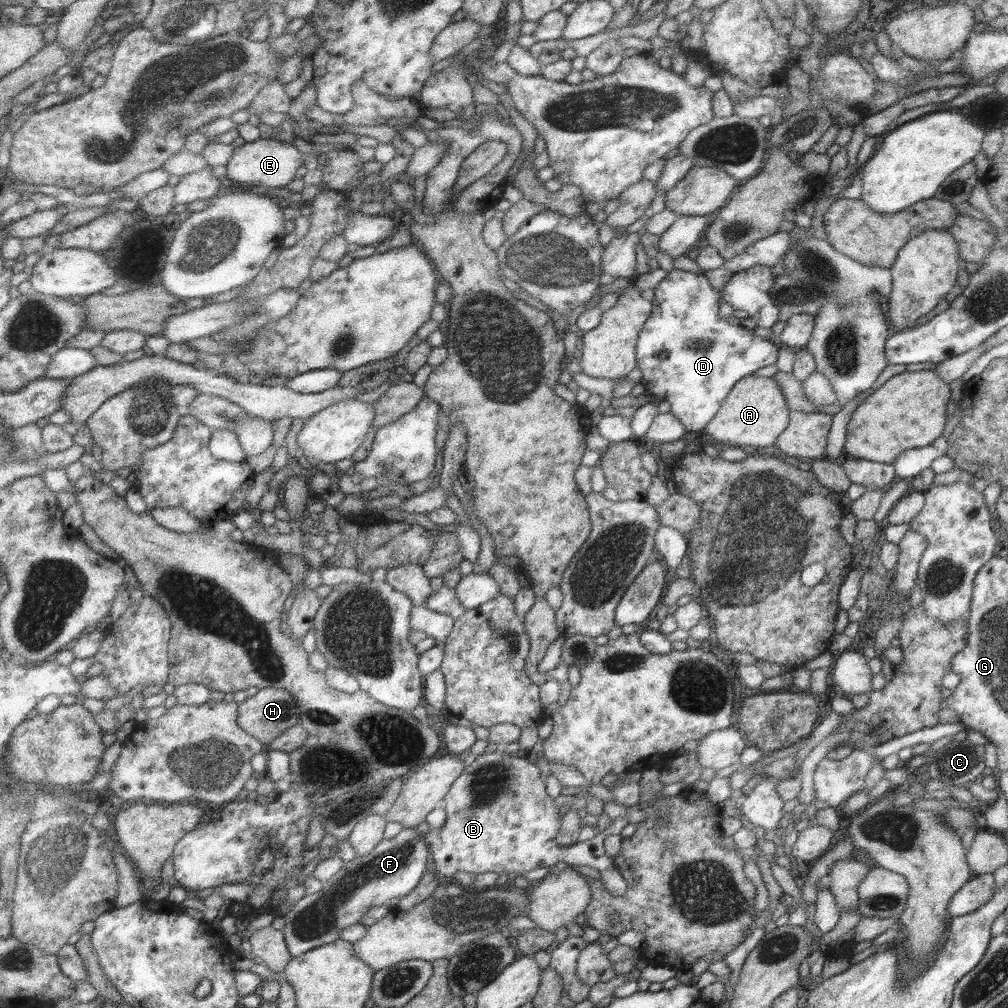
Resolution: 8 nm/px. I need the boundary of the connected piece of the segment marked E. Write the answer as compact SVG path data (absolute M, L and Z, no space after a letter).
M259 138L253 142L246 142L234 150L234 155L227 164L226 177L248 189L251 186L285 187L295 178L295 170L302 166L305 161L305 157L301 152L290 143Z

